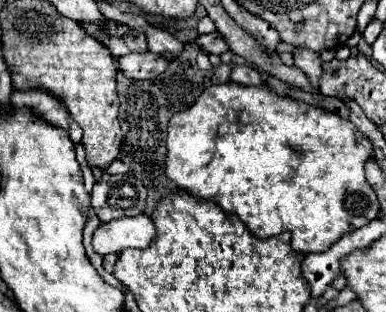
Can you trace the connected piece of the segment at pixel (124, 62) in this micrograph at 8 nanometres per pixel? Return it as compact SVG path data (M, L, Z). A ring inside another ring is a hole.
M152 51L128 53L118 59L118 69L124 71L132 79L152 79L158 73L166 71L168 65L170 65L168 59L164 59L162 55L156 55Z

